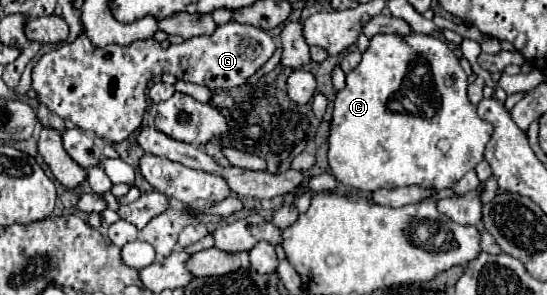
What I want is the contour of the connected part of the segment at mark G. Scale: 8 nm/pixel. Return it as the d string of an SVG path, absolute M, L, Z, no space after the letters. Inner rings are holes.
M236 21L216 27L210 37L192 37L180 45L170 45L168 49L162 49L156 39L136 41L126 47L106 45L100 49L82 33L74 43L64 43L42 55L32 71L32 89L36 91L38 101L66 123L108 143L120 143L142 123L150 79L162 73L172 73L182 79L188 73L188 81L206 85L210 91L232 89L246 83L272 53L274 43L266 31Z

